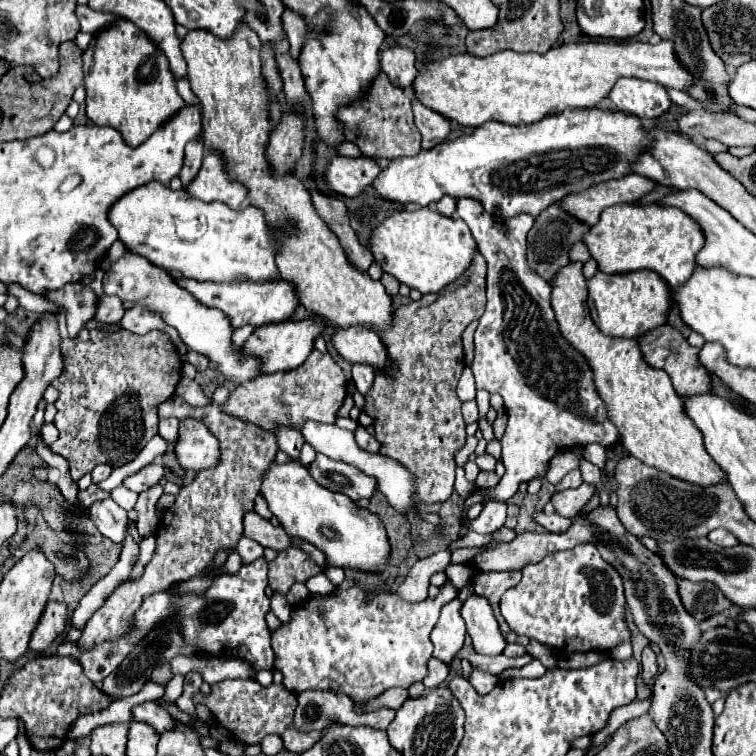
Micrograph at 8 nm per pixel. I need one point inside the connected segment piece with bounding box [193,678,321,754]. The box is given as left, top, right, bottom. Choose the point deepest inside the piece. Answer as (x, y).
(247, 710)

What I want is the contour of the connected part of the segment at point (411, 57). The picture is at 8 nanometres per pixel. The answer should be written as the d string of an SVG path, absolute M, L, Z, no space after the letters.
M391 46L381 54L381 70L397 84L399 88L407 88L413 84L417 76L417 66L415 66L415 54L409 48L403 46Z

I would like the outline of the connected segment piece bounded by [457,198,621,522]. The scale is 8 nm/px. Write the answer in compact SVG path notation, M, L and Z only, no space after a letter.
M459 198L457 200L457 214L465 220L469 226L479 252L487 260L487 310L479 320L479 328L475 330L475 360L471 364L475 384L477 388L485 388L487 392L497 392L505 400L505 412L509 416L507 430L501 438L503 446L503 464L505 464L505 476L501 478L499 486L493 490L481 489L475 491L464 501L461 518L469 522L467 510L470 506L489 500L507 500L507 494L511 496L517 492L517 486L523 482L531 482L535 478L541 478L547 470L549 460L565 448L583 448L587 444L601 444L605 448L615 446L621 436L617 432L617 426L607 418L605 402L601 400L597 388L591 390L591 366L587 364L585 356L575 350L559 332L559 324L551 310L551 288L547 282L543 282L535 272L529 272L529 266L525 264L525 238L529 228L533 226L531 214L517 214L513 218L507 218L503 224L497 224L493 216L489 216L479 200L473 198Z

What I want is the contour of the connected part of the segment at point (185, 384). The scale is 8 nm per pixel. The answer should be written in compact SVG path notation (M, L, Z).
M185 376L181 378L181 382L179 382L179 386L177 386L177 394L179 394L181 398L185 398L185 402L189 402L189 404L193 404L193 406L207 406L207 404L211 404L211 398L203 394L201 386L199 386L195 380L185 378Z

